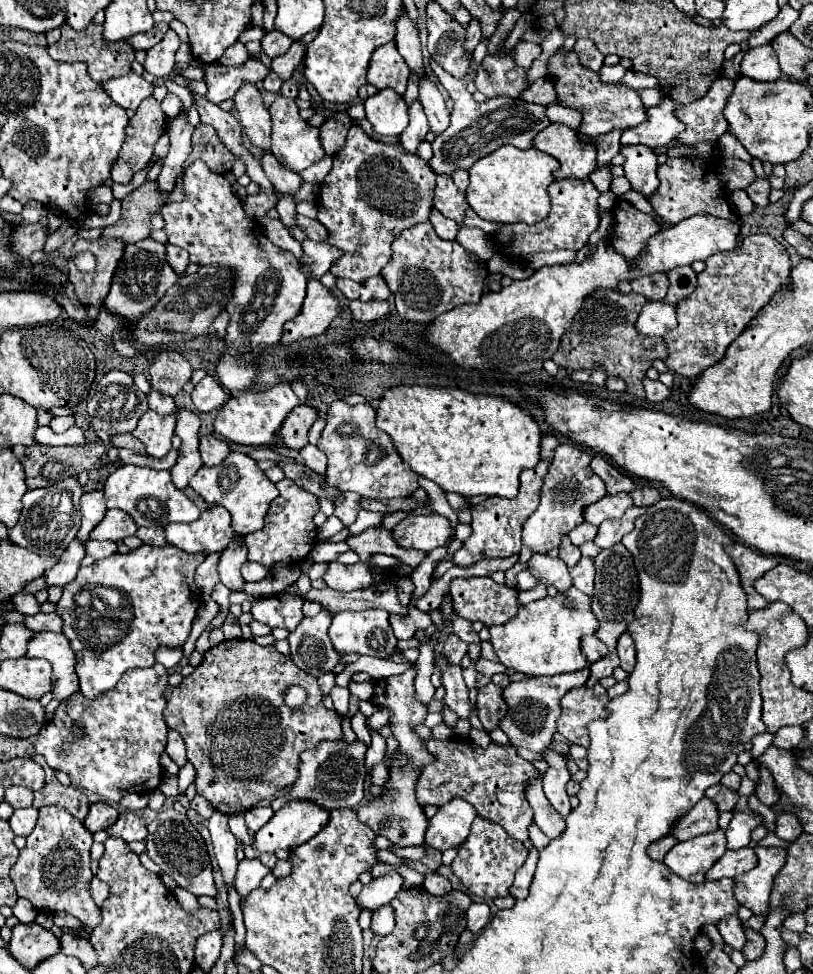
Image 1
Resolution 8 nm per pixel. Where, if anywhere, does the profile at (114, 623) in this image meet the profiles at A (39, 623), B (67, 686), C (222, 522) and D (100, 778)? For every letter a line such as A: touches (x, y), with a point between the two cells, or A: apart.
A: touches (60, 620)
B: touches (74, 658)
C: touches (186, 551)
D: touches (116, 683)

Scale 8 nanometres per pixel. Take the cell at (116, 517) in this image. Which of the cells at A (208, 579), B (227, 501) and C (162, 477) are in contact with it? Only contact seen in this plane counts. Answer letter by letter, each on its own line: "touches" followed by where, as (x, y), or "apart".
A: apart
B: apart
C: touches (127, 513)

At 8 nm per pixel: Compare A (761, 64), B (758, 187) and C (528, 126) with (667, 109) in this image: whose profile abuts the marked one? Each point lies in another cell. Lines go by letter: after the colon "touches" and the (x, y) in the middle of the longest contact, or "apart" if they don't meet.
A: apart
B: apart
C: apart

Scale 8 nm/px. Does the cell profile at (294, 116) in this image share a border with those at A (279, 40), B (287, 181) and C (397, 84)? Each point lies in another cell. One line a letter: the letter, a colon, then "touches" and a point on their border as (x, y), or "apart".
A: apart
B: touches (283, 165)
C: apart

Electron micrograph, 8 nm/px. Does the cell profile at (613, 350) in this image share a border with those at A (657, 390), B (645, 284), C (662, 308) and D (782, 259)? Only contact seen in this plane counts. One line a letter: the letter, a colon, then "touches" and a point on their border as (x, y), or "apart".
A: touches (643, 387)
B: touches (640, 294)
C: touches (638, 330)
D: touches (665, 347)

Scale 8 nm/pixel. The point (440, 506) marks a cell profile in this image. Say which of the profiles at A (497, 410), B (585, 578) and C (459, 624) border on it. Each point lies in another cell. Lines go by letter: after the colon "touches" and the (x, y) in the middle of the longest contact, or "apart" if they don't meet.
A: touches (433, 481)
B: apart
C: apart

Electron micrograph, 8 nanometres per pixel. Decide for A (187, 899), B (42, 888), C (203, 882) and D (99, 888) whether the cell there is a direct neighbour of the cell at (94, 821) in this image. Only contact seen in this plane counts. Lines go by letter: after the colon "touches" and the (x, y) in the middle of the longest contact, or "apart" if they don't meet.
A: apart
B: touches (87, 828)
C: apart
D: apart

